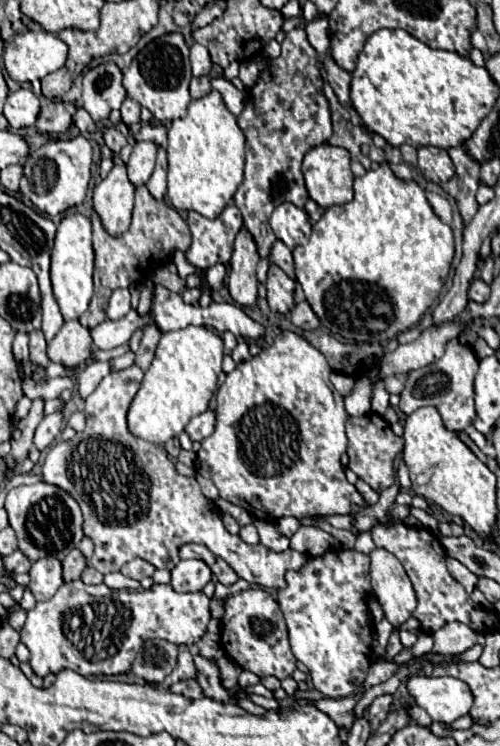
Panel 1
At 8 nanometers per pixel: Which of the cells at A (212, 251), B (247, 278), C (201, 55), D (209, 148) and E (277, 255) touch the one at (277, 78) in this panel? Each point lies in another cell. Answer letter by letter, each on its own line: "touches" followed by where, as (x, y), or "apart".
A: touches (239, 212)
B: touches (254, 240)
C: apart
D: touches (244, 156)
E: touches (270, 248)

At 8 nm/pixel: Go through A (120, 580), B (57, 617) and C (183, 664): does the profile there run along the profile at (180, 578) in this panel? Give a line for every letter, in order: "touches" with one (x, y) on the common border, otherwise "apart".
A: apart
B: touches (183, 592)
C: apart

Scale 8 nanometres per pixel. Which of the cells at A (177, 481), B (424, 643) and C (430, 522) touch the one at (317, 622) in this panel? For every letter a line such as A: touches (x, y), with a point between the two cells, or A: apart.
A: touches (289, 570)
B: apart
C: apart

